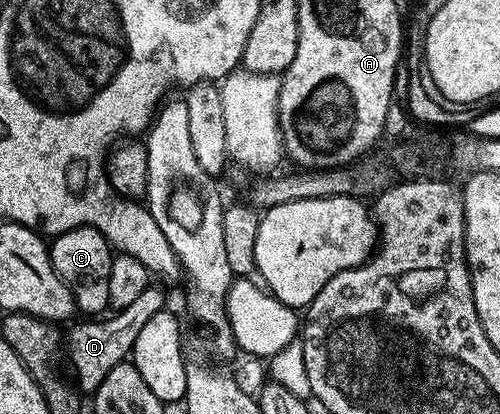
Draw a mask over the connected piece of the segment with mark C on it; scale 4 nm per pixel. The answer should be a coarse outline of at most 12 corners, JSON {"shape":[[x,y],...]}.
{"shape":[[93,227],[55,236],[54,269],[77,312],[107,312],[114,248]]}

